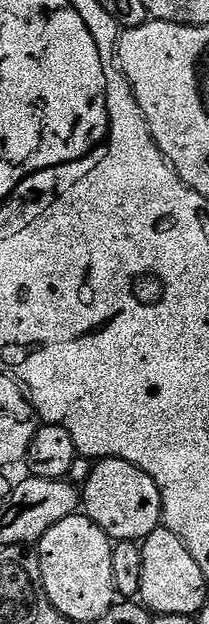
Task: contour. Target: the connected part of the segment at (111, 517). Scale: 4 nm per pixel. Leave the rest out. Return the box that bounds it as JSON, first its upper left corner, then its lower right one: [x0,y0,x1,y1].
[81,459,163,541]

